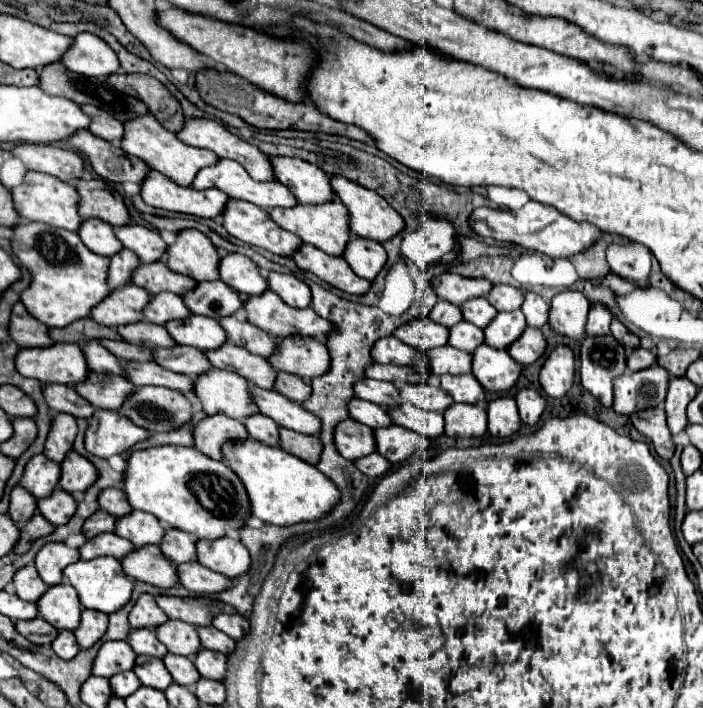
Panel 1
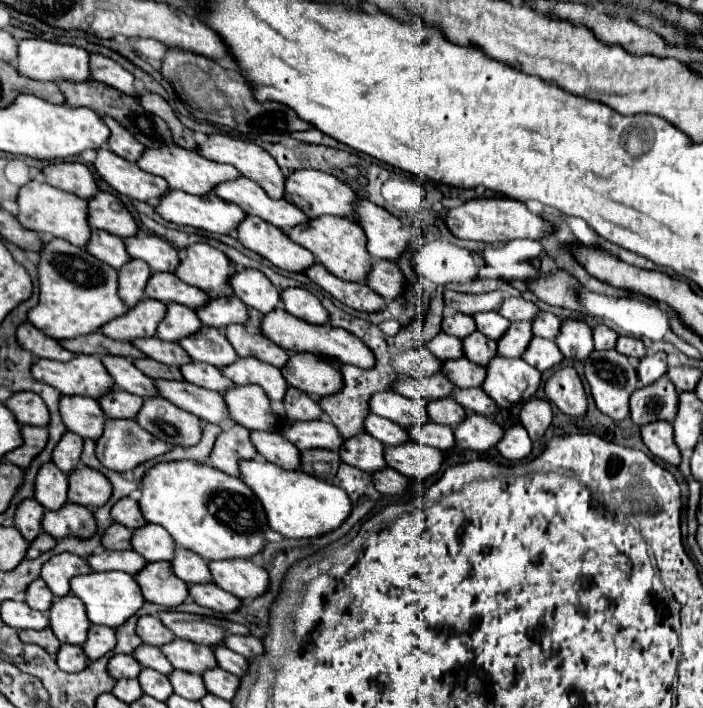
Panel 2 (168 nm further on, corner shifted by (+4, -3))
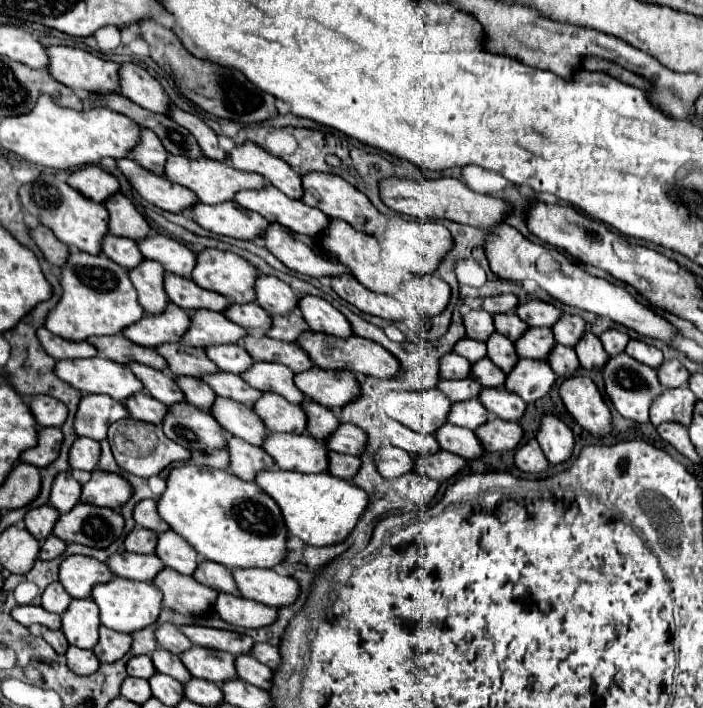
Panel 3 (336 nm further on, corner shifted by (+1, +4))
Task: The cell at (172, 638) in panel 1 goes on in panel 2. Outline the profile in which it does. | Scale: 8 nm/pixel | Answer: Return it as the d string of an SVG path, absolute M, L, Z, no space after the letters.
M174 638L170 644L164 644L160 650L174 668L188 670L192 674L202 674L208 668L216 666L212 648L202 646L202 644L192 644L190 640Z

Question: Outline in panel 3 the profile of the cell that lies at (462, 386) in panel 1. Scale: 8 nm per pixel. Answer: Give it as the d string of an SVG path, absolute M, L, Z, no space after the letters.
M483 389L483 397L479 397L479 401L493 417L503 421L519 421L525 413L525 401L507 389Z

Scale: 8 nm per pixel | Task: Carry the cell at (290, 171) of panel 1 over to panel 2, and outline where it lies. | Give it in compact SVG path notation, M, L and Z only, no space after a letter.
M294 170L286 176L284 200L298 206L308 218L324 214L352 218L356 194L332 174L320 170Z

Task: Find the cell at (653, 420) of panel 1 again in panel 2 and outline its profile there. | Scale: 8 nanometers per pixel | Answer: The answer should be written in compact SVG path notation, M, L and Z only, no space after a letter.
M658 420L652 424L646 424L640 428L642 442L648 446L648 450L664 460L666 464L678 466L680 462L680 450L676 448L672 440L672 424L666 420Z

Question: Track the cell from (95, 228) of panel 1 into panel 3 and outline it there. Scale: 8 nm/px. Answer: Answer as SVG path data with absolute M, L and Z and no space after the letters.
M107 235L103 241L103 253L125 269L135 269L143 261L143 255L141 255L137 243L131 239L125 239L125 237L121 239L121 237Z

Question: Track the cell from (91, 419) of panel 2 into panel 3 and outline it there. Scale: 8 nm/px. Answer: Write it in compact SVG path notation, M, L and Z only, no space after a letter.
M87 395L79 403L75 415L75 433L81 437L91 437L103 441L111 423L127 419L129 411L123 401L115 401L107 395Z

